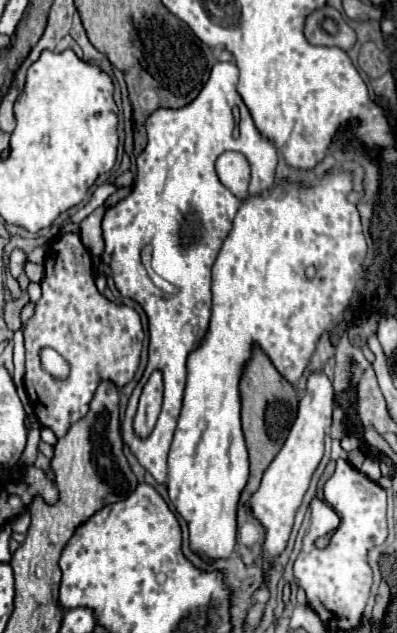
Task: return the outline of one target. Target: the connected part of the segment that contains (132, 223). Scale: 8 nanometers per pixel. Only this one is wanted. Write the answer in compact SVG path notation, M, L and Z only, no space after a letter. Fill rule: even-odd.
M216 63L208 83L192 103L180 109L156 109L146 119L148 145L136 159L138 175L134 189L126 199L110 207L102 221L106 241L102 261L110 265L120 295L132 297L148 315L150 347L146 375L154 369L160 369L164 375L164 403L154 431L144 441L136 437L126 441L138 463L150 471L158 483L166 483L166 455L182 407L186 357L202 341L210 319L212 265L224 239L232 231L232 219L242 203L218 181L214 155L238 151L248 159L252 167L248 195L258 195L272 187L278 163L274 145L258 133L236 91L236 83L236 65ZM234 107L240 109L238 135L234 135ZM146 245L152 247L152 265L166 265L166 281L182 281L178 293L166 293L152 283L140 257Z

